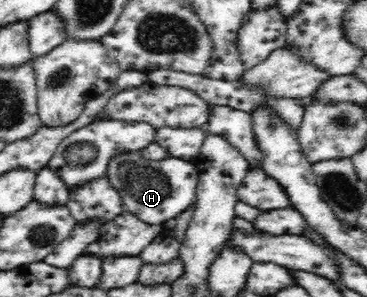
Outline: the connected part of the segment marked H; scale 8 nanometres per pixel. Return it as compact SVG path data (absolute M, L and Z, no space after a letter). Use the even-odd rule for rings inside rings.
M141 152L119 153L107 166L107 178L117 189L123 206L139 221L149 225L161 225L178 218L194 205L197 196L199 171L192 160L167 157L147 160Z

